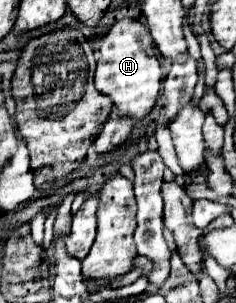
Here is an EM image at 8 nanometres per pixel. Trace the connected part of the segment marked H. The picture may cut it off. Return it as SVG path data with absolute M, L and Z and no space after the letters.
M121 19L115 21L113 27L101 37L95 87L113 99L121 115L143 119L155 105L161 81L168 75L170 68L171 60L163 57L155 48L147 27L137 19Z

